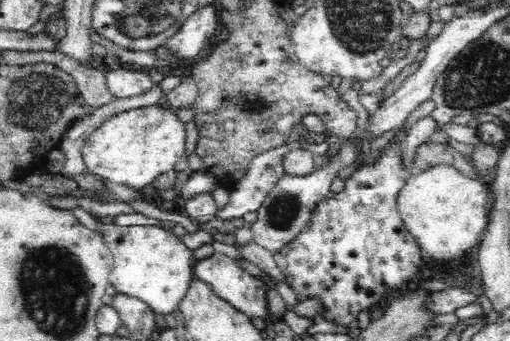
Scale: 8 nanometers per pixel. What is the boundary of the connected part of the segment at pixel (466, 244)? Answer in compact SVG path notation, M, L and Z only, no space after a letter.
M441 163L419 174L410 174L401 188L397 207L405 227L421 248L422 255L435 263L449 263L475 247L482 238L490 210L490 191L486 180L471 179L458 169Z

